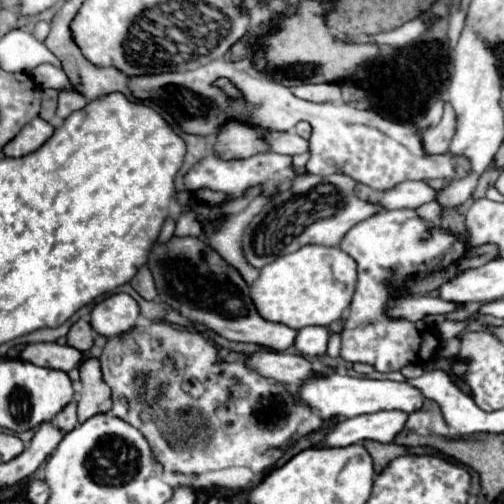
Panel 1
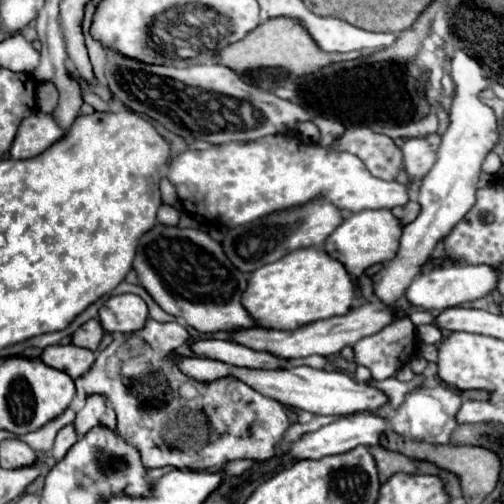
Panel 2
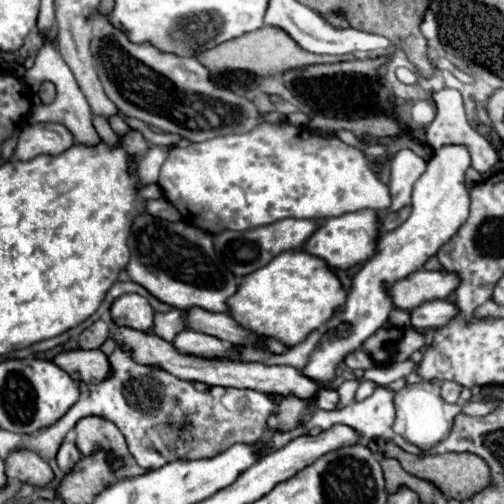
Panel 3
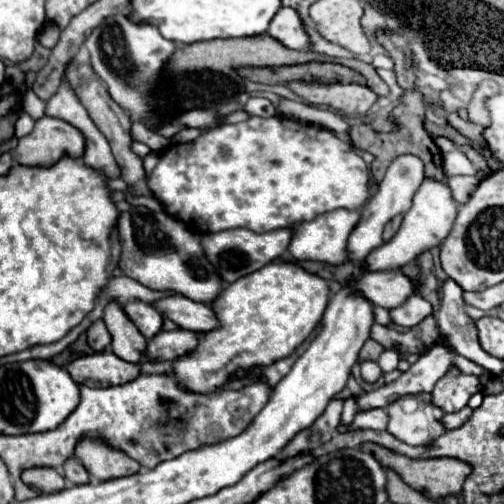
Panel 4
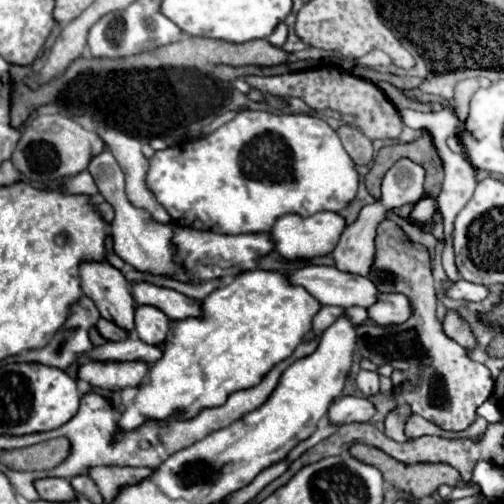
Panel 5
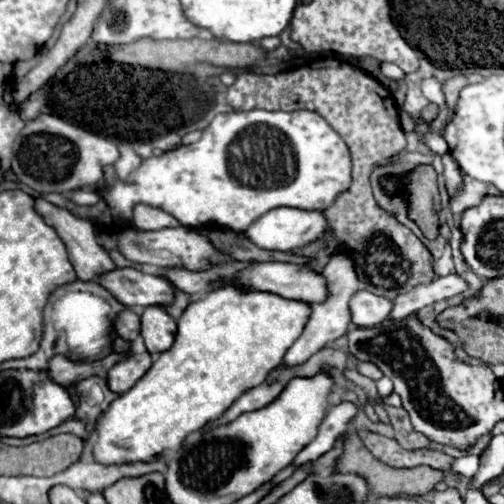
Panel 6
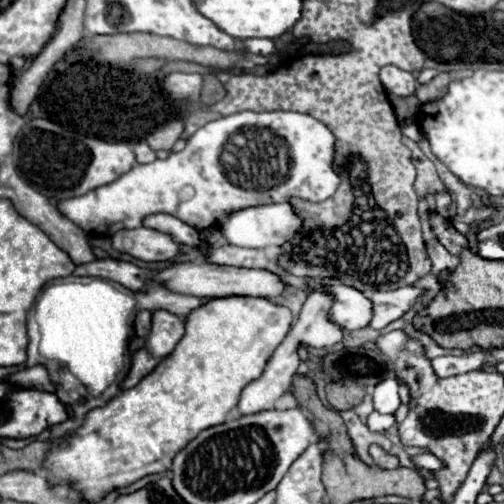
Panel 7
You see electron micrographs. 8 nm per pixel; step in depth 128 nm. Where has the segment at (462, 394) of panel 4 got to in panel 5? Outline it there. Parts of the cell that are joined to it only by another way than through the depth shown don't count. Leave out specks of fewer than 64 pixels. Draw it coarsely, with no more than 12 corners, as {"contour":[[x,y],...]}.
{"contour":[[392,220],[372,282],[412,304],[396,328],[358,328],[356,352],[404,374],[400,398],[466,430],[494,380],[436,318],[430,254]]}

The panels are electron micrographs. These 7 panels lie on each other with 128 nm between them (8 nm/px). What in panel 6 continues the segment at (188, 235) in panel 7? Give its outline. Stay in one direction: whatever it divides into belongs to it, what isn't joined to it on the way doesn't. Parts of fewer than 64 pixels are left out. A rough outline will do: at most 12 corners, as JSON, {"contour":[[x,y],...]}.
{"contour":[[138,204],[134,226],[140,230],[176,228],[180,222],[160,208]]}

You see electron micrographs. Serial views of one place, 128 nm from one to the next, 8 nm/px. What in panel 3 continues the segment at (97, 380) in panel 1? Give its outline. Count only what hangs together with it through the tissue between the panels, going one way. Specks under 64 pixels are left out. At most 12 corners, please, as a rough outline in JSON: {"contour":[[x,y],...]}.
{"contour":[[88,416],[76,424],[82,456],[96,450],[110,464],[130,456],[122,432]]}

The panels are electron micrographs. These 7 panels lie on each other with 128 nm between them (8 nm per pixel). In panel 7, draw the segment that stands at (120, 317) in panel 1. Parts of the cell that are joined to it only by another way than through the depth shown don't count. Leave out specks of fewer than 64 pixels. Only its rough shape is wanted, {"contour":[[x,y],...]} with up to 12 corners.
{"contour":[[166,310],[152,314],[146,350],[166,358],[184,336],[184,322]]}

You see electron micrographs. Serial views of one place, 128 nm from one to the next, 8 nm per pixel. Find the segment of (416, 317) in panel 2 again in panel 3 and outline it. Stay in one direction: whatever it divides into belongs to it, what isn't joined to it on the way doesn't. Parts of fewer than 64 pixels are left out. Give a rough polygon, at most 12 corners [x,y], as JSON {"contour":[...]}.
{"contour":[[394,308],[388,316],[390,326],[408,328],[406,310]]}

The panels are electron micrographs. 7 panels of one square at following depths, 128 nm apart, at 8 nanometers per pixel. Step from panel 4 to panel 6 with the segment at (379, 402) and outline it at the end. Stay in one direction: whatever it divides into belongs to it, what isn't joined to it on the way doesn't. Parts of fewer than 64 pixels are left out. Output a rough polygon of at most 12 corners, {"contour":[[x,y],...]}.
{"contour":[[336,404],[322,420],[316,438],[294,458],[294,468],[330,452],[358,412]]}

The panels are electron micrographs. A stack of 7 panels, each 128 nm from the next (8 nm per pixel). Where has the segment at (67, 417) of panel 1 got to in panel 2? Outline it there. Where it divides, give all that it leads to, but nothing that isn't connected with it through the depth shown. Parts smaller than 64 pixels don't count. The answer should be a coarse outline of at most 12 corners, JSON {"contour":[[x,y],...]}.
{"contour":[[64,426],[54,442],[52,456],[62,460],[76,444],[74,426]]}

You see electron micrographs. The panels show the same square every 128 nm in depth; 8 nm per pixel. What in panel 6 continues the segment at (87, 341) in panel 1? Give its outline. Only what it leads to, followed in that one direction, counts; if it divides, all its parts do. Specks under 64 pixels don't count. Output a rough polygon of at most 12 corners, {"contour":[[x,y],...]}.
{"contour":[[124,310],[116,320],[116,332],[124,340],[140,334],[140,316]]}

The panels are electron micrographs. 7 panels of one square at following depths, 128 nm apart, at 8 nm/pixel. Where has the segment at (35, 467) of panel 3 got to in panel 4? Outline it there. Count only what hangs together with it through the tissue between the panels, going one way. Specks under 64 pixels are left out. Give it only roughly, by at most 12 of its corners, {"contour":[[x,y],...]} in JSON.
{"contour":[[30,468],[22,480],[44,494],[60,492],[64,476],[54,468]]}

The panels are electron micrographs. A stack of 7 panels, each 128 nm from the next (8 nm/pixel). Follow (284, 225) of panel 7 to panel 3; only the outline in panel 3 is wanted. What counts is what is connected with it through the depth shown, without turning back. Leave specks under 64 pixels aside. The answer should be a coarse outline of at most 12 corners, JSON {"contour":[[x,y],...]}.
{"contour":[[380,214],[322,220],[304,252],[348,270],[376,252]]}

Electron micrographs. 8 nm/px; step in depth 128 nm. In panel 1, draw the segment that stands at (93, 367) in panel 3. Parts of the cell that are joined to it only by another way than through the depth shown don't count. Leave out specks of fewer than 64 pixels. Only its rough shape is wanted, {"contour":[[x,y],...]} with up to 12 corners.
{"contour":[[56,342],[30,344],[20,354],[36,366],[70,372],[84,354]]}

